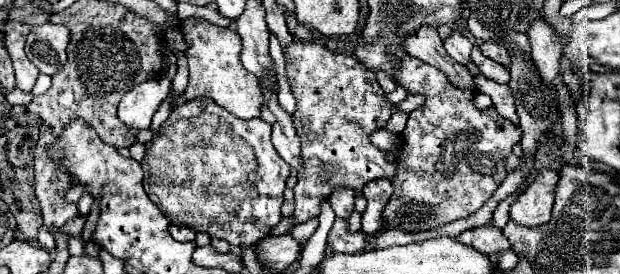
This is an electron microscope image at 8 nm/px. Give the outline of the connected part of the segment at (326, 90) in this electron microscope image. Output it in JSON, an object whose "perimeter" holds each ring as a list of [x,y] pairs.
{"perimeter":[[[293,40],[287,50],[287,78],[291,82],[293,96],[297,98],[297,110],[293,116],[293,124],[297,136],[301,140],[301,156],[303,156],[303,170],[297,174],[295,184],[295,212],[293,218],[297,222],[305,222],[313,216],[319,216],[319,200],[331,194],[331,188],[347,186],[353,190],[361,190],[365,182],[375,178],[393,178],[397,174],[399,162],[389,162],[385,152],[371,144],[369,136],[373,131],[383,128],[391,117],[391,106],[385,98],[383,88],[377,82],[377,76],[363,68],[355,56],[335,54],[325,48],[321,42],[301,42]]]}

